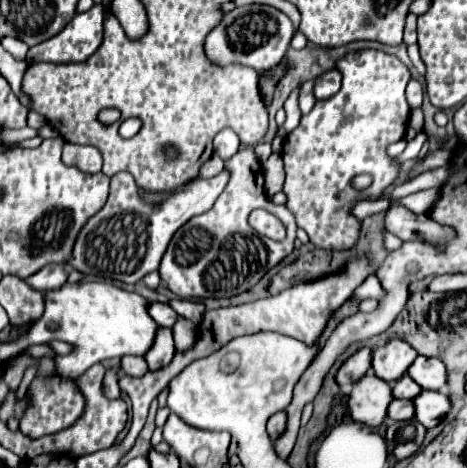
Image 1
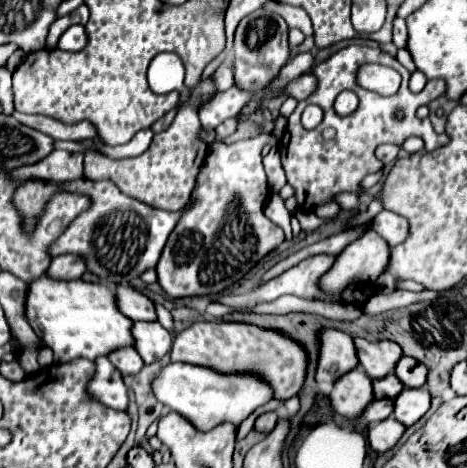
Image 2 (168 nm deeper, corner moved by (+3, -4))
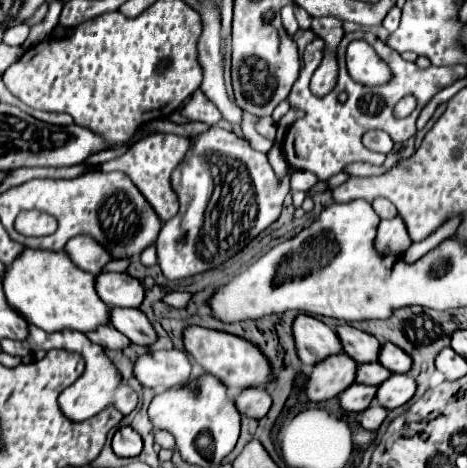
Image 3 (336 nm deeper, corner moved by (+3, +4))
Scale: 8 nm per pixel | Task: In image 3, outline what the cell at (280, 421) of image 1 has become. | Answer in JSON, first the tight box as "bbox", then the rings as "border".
{"bbox":[235,388,271,418],"border":[[[245,388],[237,398],[235,404],[239,408],[241,414],[249,416],[249,418],[263,418],[269,408],[271,408],[271,396],[267,394],[265,388]]]}

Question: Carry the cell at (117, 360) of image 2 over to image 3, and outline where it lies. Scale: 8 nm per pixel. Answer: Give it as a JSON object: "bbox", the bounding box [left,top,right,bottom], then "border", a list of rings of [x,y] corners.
{"bbox":[87,324,129,350],"border":[[[103,324],[103,328],[95,328],[95,332],[89,332],[87,336],[91,342],[103,346],[105,350],[123,350],[125,346],[129,346],[127,336],[123,336],[109,324]]]}

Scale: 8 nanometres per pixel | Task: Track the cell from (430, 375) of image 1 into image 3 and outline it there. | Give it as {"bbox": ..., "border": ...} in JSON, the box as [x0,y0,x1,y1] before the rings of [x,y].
{"bbox":[379,342,411,374],"border":[[[383,342],[383,348],[379,352],[379,364],[397,374],[405,374],[411,370],[411,358],[391,342]]]}

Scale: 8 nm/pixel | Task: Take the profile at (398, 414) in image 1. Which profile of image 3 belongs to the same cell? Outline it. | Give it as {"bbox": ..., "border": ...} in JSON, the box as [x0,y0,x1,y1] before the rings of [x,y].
{"bbox":[339,384,375,412],"border":[[[351,384],[351,388],[345,388],[345,392],[339,396],[339,404],[347,412],[363,412],[371,406],[375,398],[375,386],[369,384]]]}

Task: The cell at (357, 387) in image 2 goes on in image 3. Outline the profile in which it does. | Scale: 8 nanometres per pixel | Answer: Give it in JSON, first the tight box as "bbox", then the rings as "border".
{"bbox":[305,352,357,402],"border":[[[343,352],[329,356],[327,360],[321,360],[319,364],[315,364],[305,384],[307,398],[311,402],[323,402],[339,396],[347,386],[355,382],[355,370],[357,362]]]}

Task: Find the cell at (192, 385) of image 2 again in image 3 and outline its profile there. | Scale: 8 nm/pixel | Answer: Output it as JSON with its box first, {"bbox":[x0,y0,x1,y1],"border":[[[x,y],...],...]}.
{"bbox":[133,348,191,390],"border":[[[177,348],[155,350],[135,360],[133,376],[141,386],[151,390],[177,388],[191,380],[191,362],[187,354]]]}

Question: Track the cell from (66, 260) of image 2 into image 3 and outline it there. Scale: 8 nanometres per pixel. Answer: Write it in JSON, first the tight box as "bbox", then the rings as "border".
{"bbox":[65,236,111,276],"border":[[[75,236],[65,244],[65,252],[71,260],[81,268],[91,272],[93,276],[103,270],[103,266],[111,260],[111,254],[91,236]]]}

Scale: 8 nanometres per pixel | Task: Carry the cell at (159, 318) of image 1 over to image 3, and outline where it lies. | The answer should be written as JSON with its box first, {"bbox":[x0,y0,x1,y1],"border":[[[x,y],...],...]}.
{"bbox":[95,272,143,308],"border":[[[101,272],[95,276],[95,292],[107,306],[139,308],[143,302],[143,286],[127,272]]]}

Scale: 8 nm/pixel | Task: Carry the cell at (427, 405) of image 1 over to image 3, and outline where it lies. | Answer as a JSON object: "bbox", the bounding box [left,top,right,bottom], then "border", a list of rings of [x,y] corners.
{"bbox":[375,374,415,410],"border":[[[391,374],[383,384],[377,386],[375,400],[381,402],[383,408],[391,410],[409,402],[415,394],[415,380],[409,374]]]}

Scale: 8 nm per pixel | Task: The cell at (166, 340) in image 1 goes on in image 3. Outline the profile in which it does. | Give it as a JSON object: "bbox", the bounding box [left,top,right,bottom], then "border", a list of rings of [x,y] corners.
{"bbox":[111,308,157,346],"border":[[[111,308],[111,324],[135,344],[149,346],[157,340],[147,316],[137,308]]]}

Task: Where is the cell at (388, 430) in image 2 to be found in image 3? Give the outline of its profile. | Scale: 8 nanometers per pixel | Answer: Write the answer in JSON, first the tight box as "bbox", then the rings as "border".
{"bbox":[361,404,387,432],"border":[[[371,404],[367,410],[361,412],[361,426],[375,432],[381,426],[381,422],[385,420],[385,416],[387,416],[387,410],[383,406]]]}

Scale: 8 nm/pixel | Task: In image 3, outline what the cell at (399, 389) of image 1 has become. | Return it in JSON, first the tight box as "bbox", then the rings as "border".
{"bbox":[355,362,391,386],"border":[[[375,362],[375,364],[357,364],[355,382],[379,386],[387,376],[391,376],[391,372],[387,368],[383,368],[379,362]]]}

